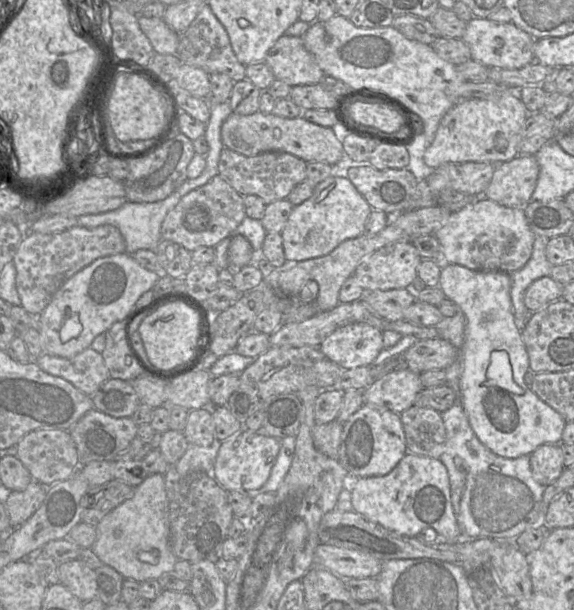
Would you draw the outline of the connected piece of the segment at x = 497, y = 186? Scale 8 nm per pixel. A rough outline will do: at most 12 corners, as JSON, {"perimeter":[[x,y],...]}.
{"perimeter":[[535,155],[495,164],[482,197],[524,208],[539,177]]}

